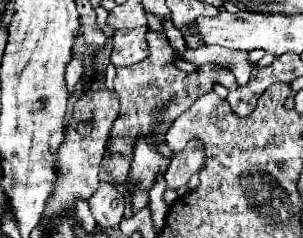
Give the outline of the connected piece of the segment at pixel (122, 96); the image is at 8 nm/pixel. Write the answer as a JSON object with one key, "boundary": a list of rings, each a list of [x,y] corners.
{"boundary":[[[155,31],[147,33],[149,51],[151,55],[137,65],[131,67],[119,67],[115,77],[115,91],[119,95],[121,111],[115,121],[115,139],[113,139],[113,153],[109,159],[103,161],[103,167],[109,169],[109,173],[125,183],[125,177],[129,175],[129,165],[133,161],[133,141],[137,137],[149,137],[155,139],[157,135],[157,121],[155,115],[159,109],[163,111],[161,119],[161,141],[165,141],[165,133],[169,131],[169,125],[185,111],[193,101],[197,101],[201,95],[209,93],[213,89],[213,83],[221,83],[227,89],[237,89],[237,81],[229,69],[219,69],[217,65],[205,65],[199,73],[183,73],[171,65],[171,61],[177,57],[165,37],[161,37]]]}

